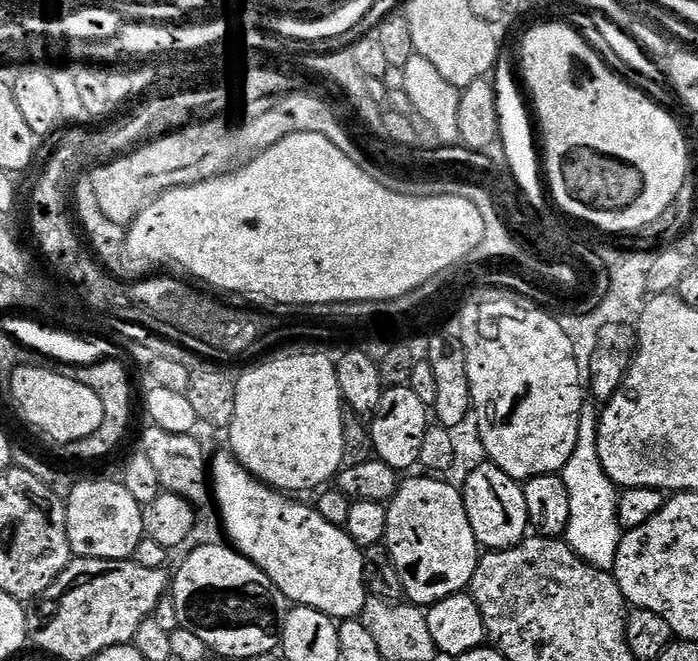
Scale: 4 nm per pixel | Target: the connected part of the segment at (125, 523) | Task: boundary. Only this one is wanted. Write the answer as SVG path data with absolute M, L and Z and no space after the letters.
M81 479L66 501L66 526L73 557L115 562L132 558L144 535L144 509L119 479Z

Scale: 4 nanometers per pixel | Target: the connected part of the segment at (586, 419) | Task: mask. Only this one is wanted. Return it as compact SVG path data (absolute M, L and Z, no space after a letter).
M588 408L581 412L578 442L574 446L574 454L570 454L570 462L566 462L562 473L566 491L570 494L570 522L566 542L587 564L593 564L603 572L611 572L618 558L622 529L619 522L617 485L613 484L598 458L596 439L599 429L599 411Z

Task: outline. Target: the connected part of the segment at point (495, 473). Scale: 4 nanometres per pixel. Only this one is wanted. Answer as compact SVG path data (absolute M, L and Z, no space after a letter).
M483 462L462 483L466 518L474 530L474 538L481 549L499 550L521 544L529 535L526 494L521 481L494 462Z

